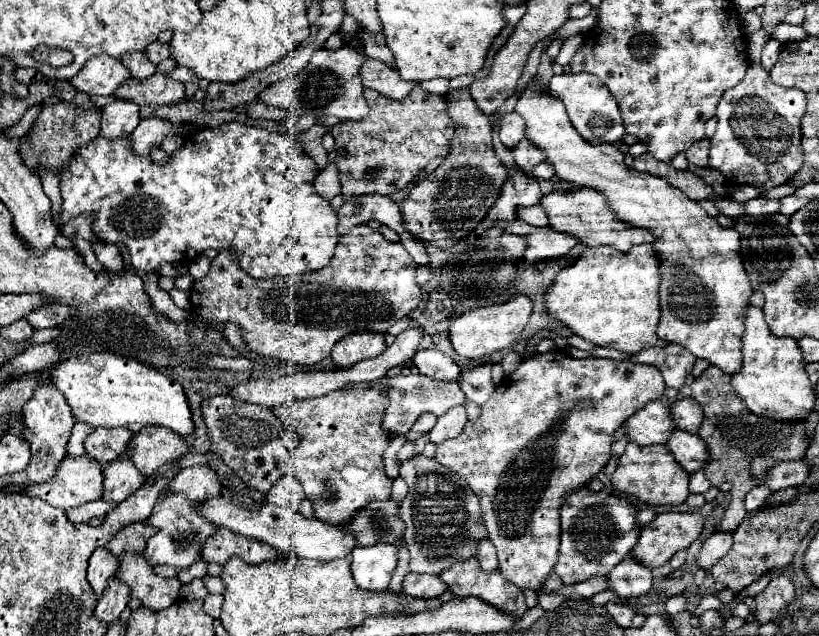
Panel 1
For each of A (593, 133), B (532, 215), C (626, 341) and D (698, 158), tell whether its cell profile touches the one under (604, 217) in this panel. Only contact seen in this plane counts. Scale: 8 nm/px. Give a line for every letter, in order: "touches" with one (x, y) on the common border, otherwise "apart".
A: apart
B: touches (547, 213)
C: touches (618, 248)
D: apart

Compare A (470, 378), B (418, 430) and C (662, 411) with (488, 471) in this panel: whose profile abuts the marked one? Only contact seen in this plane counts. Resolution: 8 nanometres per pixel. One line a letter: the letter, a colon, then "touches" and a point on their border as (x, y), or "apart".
A: touches (489, 397)
B: apart
C: touches (640, 408)

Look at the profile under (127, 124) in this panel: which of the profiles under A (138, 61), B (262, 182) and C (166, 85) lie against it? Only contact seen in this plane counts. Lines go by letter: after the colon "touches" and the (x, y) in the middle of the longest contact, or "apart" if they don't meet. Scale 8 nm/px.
A: apart
B: touches (112, 140)
C: touches (128, 101)

